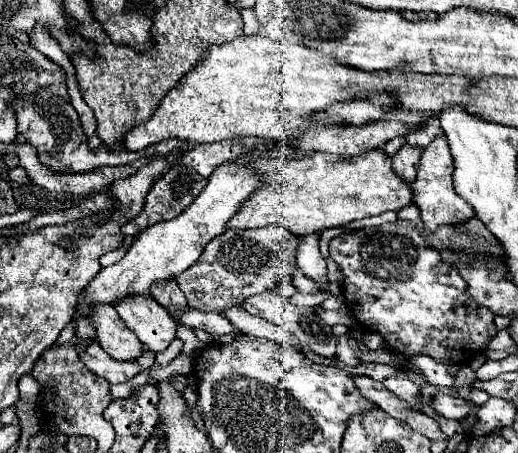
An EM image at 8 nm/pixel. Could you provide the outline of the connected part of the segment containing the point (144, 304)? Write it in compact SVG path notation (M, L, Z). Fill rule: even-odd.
M126 297L116 303L120 319L130 327L142 345L154 353L164 351L176 337L176 319L150 297Z

